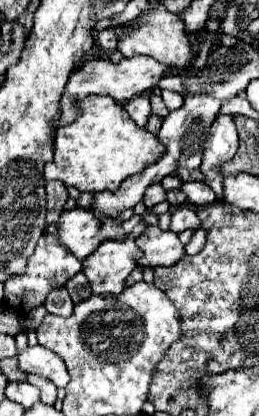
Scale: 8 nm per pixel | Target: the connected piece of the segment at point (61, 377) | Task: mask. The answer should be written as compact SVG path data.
M40 345L28 347L26 351L18 353L18 367L24 373L34 373L50 379L56 387L66 387L70 381L64 361L56 353L50 353Z

